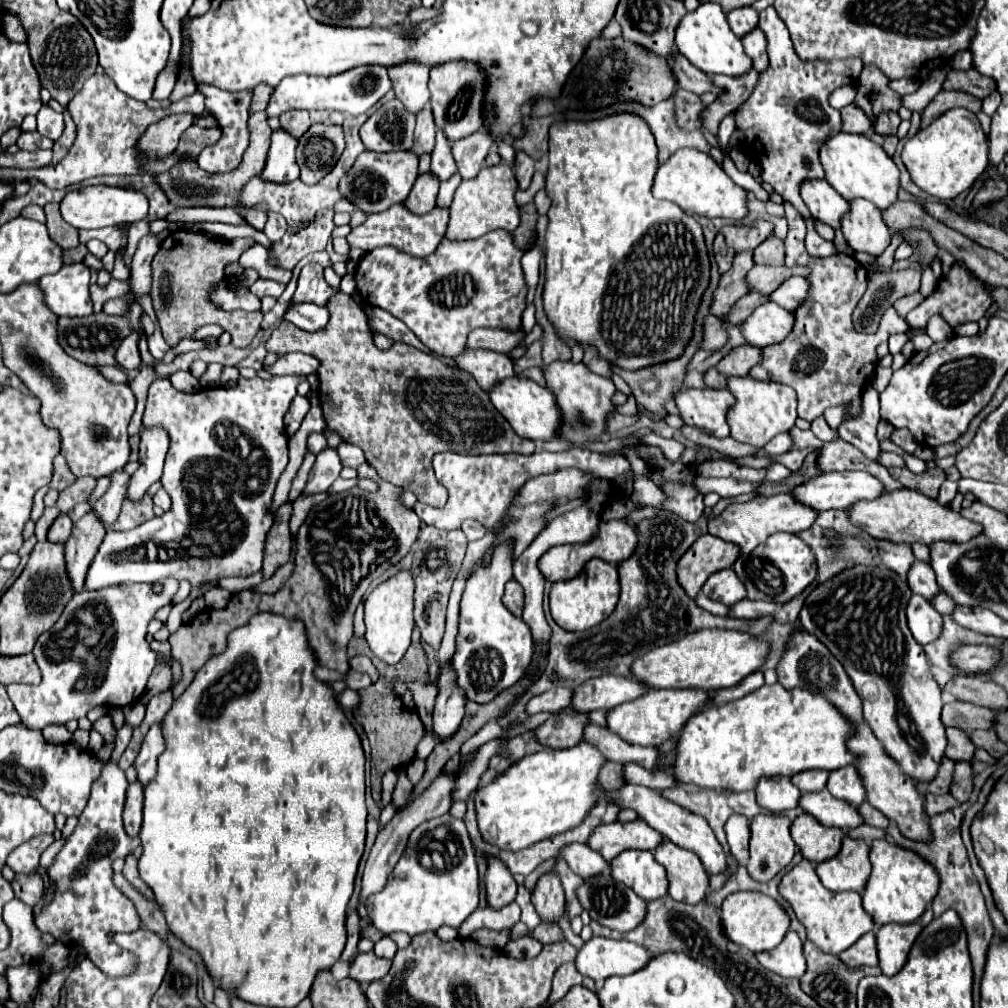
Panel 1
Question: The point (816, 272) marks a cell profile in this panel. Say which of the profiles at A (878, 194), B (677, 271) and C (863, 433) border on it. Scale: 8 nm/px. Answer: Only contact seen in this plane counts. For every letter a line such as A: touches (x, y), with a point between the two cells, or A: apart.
A: apart
B: apart
C: touches (859, 404)

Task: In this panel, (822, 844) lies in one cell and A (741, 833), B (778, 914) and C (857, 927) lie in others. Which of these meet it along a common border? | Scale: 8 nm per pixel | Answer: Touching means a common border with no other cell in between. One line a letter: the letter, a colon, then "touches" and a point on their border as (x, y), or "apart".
A: apart
B: apart
C: touches (810, 861)

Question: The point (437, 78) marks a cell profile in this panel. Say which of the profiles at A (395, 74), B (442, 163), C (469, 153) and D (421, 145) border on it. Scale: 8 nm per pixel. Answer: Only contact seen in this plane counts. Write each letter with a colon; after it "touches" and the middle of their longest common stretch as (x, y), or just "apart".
A: touches (428, 87)
B: touches (445, 134)
C: touches (469, 134)
D: touches (433, 116)

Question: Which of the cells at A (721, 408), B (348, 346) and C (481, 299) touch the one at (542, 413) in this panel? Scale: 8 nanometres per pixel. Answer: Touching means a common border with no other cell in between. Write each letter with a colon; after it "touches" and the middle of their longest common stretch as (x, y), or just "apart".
A: apart
B: touches (507, 420)
C: apart

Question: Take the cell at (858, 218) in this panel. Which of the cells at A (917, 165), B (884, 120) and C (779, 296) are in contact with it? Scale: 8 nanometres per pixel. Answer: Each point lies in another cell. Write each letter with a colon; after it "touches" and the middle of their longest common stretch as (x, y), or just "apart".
A: apart
B: apart
C: apart

